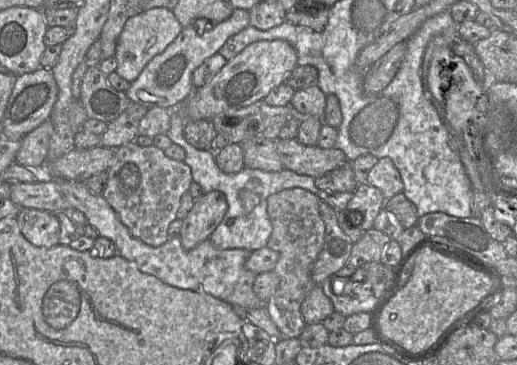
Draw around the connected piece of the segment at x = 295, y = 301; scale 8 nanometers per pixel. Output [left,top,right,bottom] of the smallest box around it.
[265,188,325,339]

